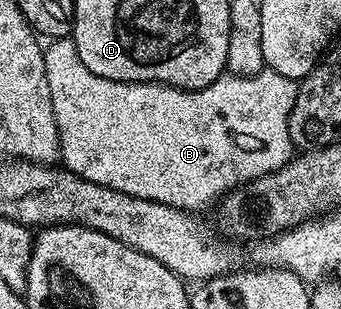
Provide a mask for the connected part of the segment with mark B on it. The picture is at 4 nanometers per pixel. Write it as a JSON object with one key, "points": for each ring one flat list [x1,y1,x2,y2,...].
{"points":[[54,39,45,46,46,74,48,75,48,87,52,95,52,111,56,115,58,124,58,138,62,144,60,161,65,168,78,177,88,179,92,183,100,183,109,189,115,189,121,193,127,193,140,199,148,199,156,203,171,205,177,209,187,211,200,211,209,201,217,202,219,198,239,188,248,181,255,181,269,173,275,173,280,167,286,165,292,153,286,148,291,148,290,139,290,112,294,106,294,100,298,94,298,85,292,79,280,75,276,71,263,68,251,77,237,75,223,75,217,77,208,87,203,89,175,89,173,85,161,83,131,83,129,81,109,81,103,77,92,75,84,63,80,63,80,55,76,51,73,40]]}

